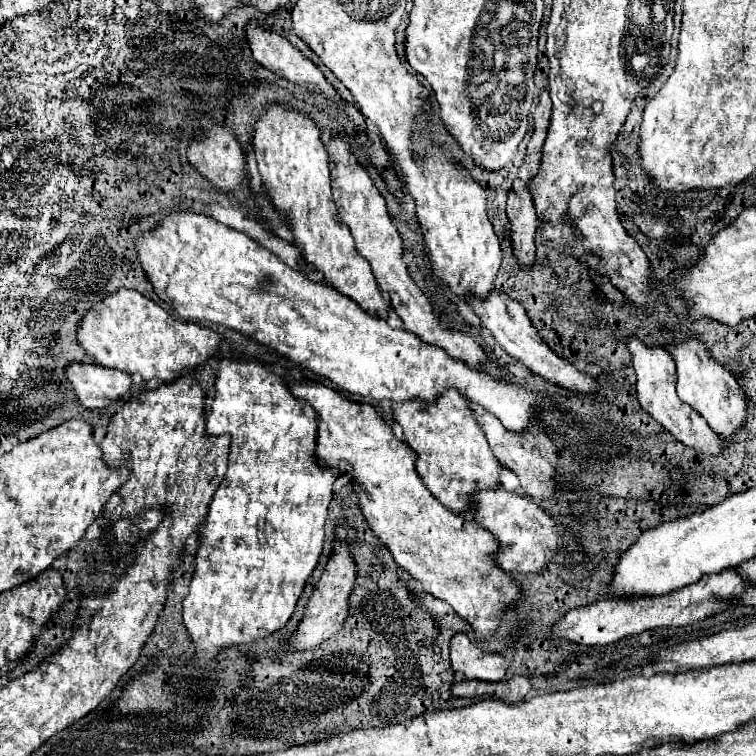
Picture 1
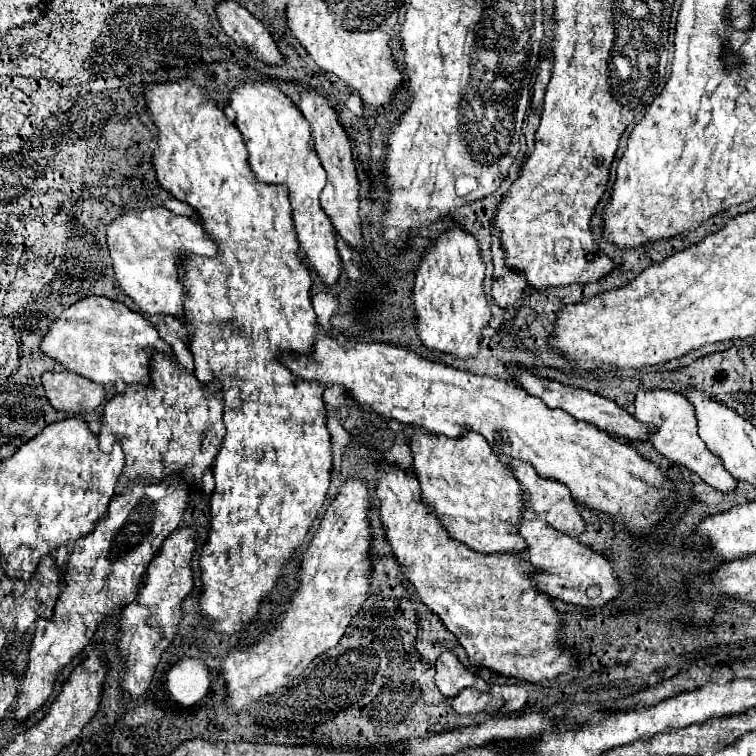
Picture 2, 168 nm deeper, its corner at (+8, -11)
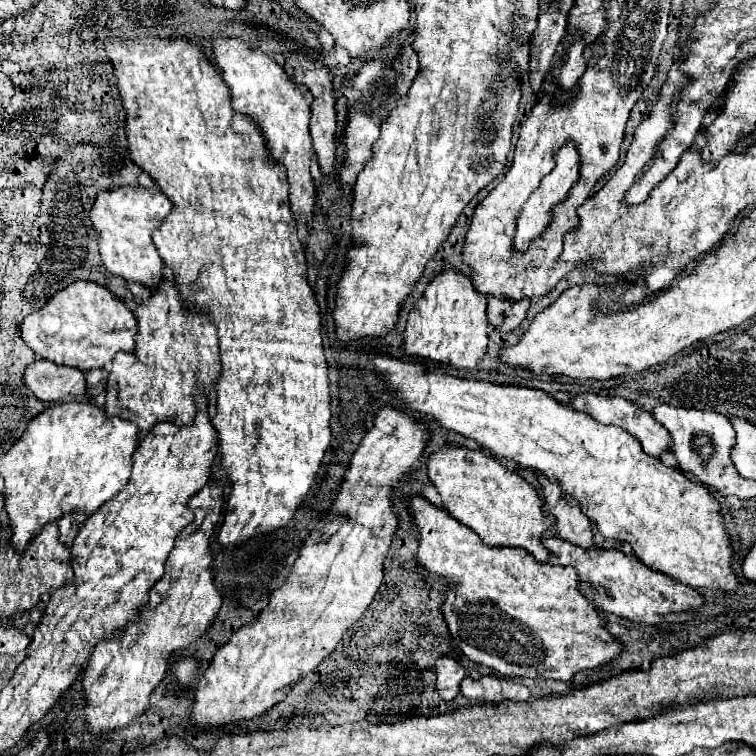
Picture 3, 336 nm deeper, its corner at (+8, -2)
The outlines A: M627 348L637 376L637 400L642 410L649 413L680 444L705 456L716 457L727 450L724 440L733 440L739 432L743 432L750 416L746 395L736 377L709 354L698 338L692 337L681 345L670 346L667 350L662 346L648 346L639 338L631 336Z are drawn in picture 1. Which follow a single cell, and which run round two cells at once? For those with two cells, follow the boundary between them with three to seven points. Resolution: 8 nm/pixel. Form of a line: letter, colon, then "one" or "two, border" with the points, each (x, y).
A: two, border (669, 350), (676, 369), (675, 389), (677, 396), (689, 404), (723, 440)

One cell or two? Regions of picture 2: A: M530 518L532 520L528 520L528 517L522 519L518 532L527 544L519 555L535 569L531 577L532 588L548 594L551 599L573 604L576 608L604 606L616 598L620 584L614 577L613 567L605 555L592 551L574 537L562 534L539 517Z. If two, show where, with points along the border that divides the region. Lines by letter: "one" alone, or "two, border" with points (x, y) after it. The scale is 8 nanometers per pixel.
A: one

